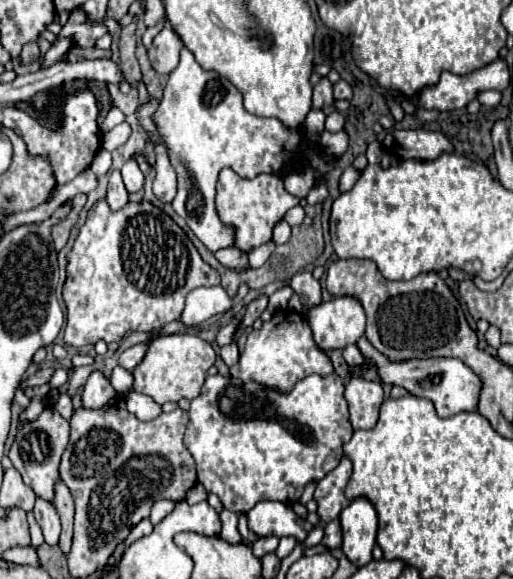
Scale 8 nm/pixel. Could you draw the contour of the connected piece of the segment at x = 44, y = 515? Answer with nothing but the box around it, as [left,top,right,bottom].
[33,499,61,545]

